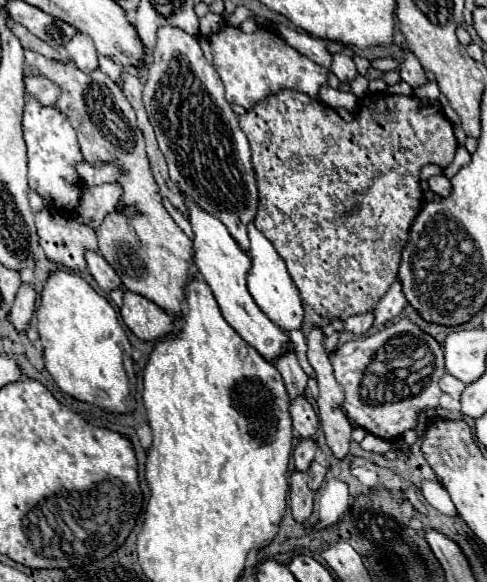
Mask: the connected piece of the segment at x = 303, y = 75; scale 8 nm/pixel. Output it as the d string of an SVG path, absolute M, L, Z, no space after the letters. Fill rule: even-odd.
M224 26L220 32L210 36L210 46L214 54L214 68L220 74L226 100L230 104L240 104L250 110L256 102L264 100L270 94L276 94L284 88L298 90L318 98L318 90L326 84L330 70L302 56L298 50L288 46L278 34L258 28L252 34L244 34L234 26Z

